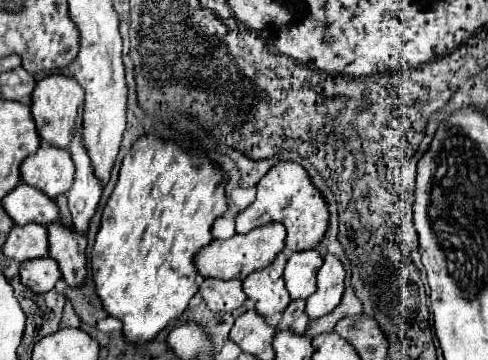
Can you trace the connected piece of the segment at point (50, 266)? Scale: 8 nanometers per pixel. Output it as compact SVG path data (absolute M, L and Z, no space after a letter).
M39 257L21 263L21 283L35 293L45 293L55 287L61 271L51 257Z

